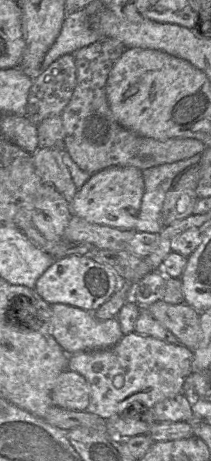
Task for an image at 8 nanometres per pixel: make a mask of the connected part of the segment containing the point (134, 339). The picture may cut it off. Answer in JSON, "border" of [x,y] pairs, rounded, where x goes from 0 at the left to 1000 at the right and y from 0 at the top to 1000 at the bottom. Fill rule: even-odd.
{"border":[[[645,720],[583,727],[569,740],[526,753],[332,770],[318,798],[374,809],[422,833],[427,868],[408,892],[498,911],[621,887],[711,887],[749,872],[867,852],[872,831],[919,805],[915,764],[886,753],[801,746]]]}

